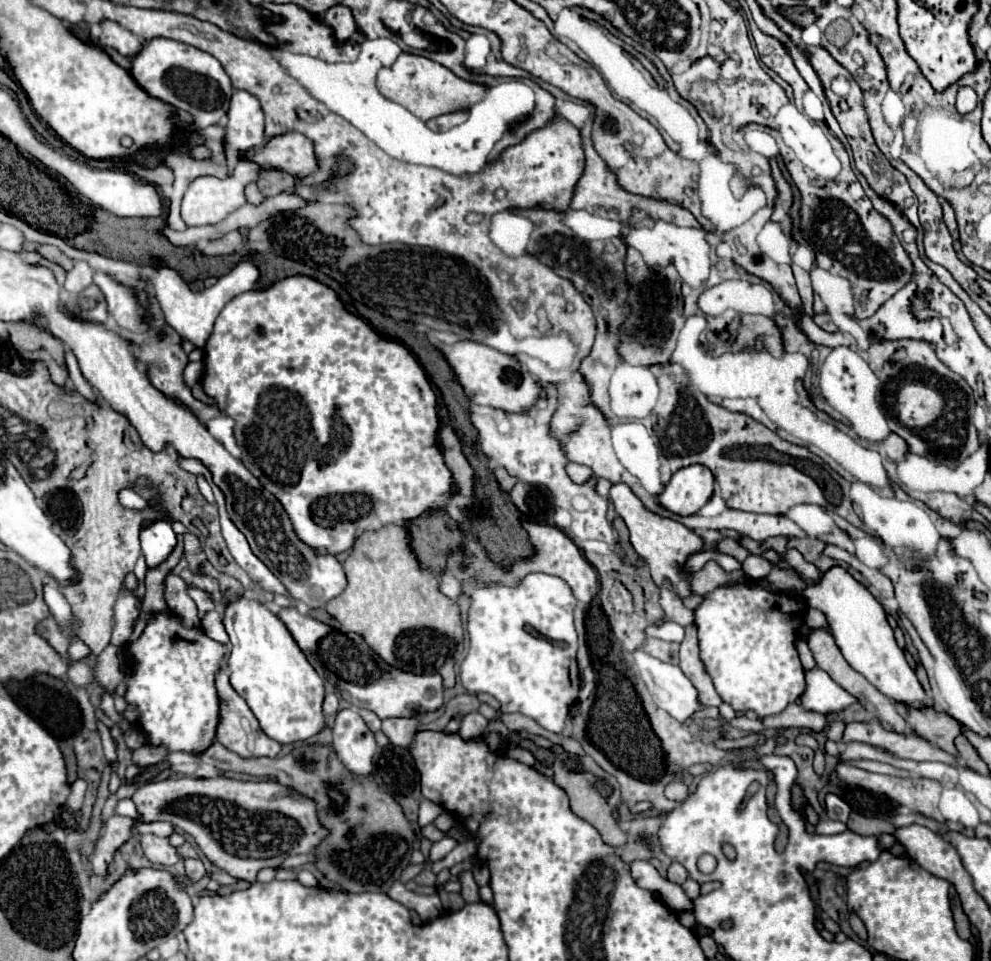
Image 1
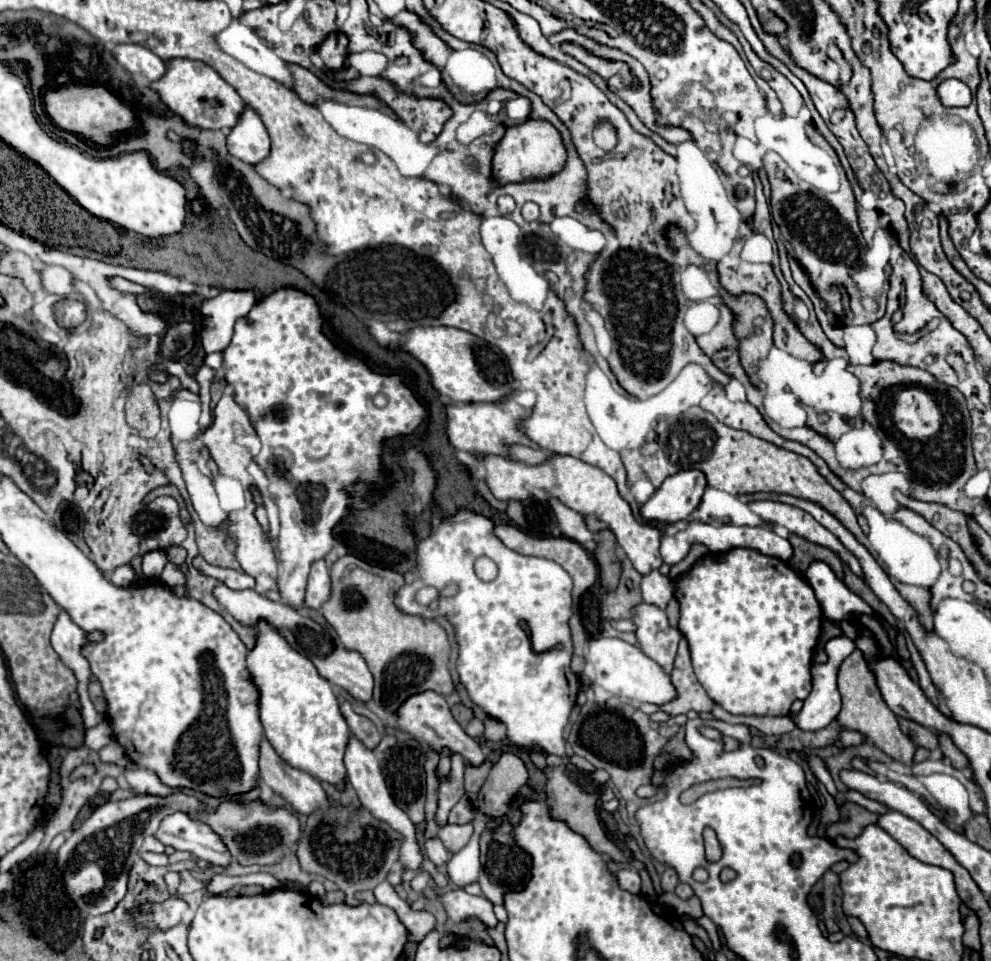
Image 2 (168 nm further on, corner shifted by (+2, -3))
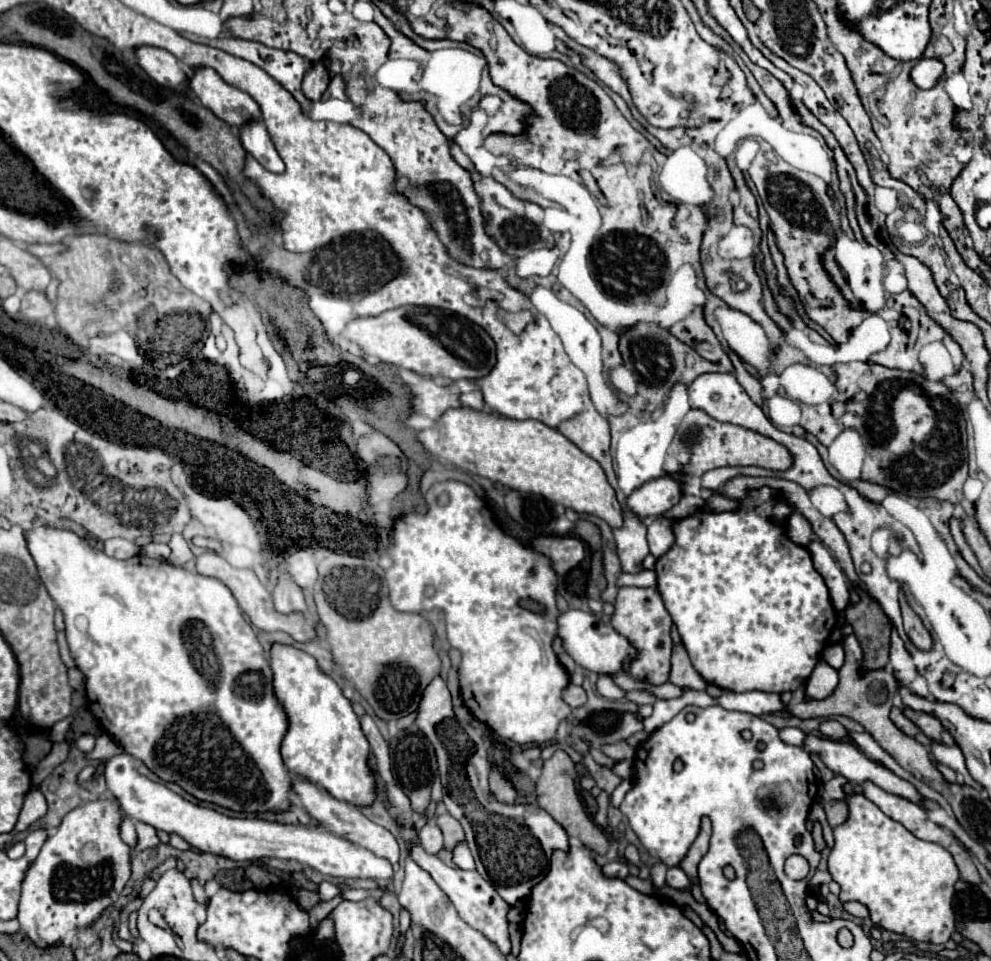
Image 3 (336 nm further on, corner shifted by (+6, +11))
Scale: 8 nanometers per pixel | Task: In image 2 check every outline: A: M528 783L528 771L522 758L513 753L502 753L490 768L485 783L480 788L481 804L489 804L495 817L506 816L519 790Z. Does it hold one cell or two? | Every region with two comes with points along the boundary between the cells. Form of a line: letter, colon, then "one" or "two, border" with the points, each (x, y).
A: one

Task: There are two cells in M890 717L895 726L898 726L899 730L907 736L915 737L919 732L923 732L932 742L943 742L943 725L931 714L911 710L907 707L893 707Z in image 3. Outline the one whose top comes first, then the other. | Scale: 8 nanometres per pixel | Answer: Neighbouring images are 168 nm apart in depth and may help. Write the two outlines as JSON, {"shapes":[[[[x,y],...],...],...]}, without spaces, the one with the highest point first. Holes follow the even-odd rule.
{"shapes":[[[[893,707],[890,712],[891,720],[898,726],[899,730],[907,734],[907,736],[915,737],[919,734],[920,729],[914,724],[911,719],[903,712],[903,708]]],[[[907,707],[903,708],[903,712],[907,715],[907,718],[911,719],[918,726],[920,732],[923,732],[932,742],[943,742],[943,725],[941,725],[941,722],[935,716],[931,716],[931,714],[925,712],[911,710],[911,708]]]]}

